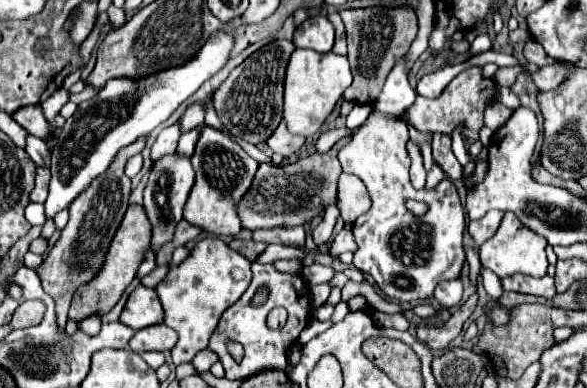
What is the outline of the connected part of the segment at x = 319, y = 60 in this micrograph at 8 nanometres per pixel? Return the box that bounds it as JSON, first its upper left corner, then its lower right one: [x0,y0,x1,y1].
[283,48,351,136]

